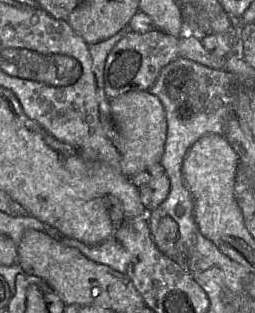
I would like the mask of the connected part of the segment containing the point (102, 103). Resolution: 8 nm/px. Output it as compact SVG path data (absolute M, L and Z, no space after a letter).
M129 26L117 32L112 37L89 45L89 53L92 58L92 70L97 83L97 97L101 113L109 112L109 99L104 90L104 68L107 57L112 48L128 33Z

